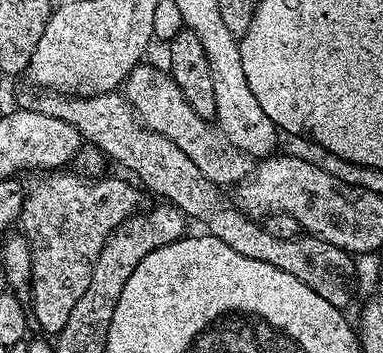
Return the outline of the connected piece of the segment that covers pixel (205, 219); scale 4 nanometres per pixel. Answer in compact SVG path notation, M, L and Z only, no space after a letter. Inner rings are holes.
M29 88L19 96L17 105L23 110L44 112L44 116L56 116L56 120L64 120L64 124L72 124L79 130L83 139L93 149L102 151L107 159L119 162L126 170L139 176L141 185L147 191L159 194L159 199L168 200L169 205L182 211L187 219L202 225L205 233L214 238L224 240L232 248L232 252L240 252L240 256L248 256L252 260L264 260L264 264L272 264L272 268L281 268L284 272L292 272L296 280L308 284L312 292L320 292L328 304L346 308L356 298L358 281L354 258L347 250L336 248L336 244L328 244L328 240L320 240L313 236L299 236L280 240L272 236L261 221L249 218L238 209L233 201L225 198L223 187L216 185L172 140L160 136L150 130L138 118L138 114L127 100L125 93L113 94L63 94L60 90L45 88Z

